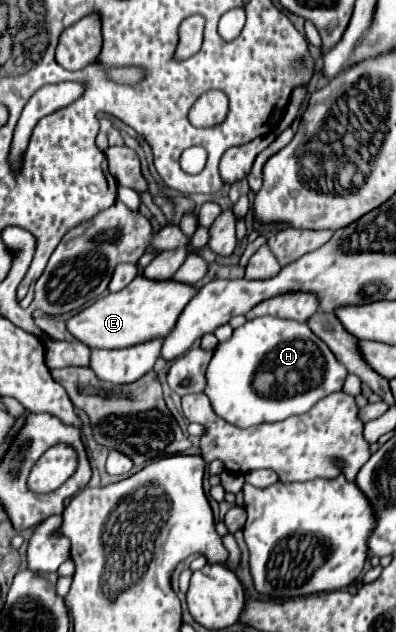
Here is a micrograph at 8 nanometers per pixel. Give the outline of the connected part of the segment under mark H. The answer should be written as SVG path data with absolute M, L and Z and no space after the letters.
M258 317L234 329L232 339L216 347L206 371L204 393L208 395L216 415L236 427L250 427L260 423L282 421L286 417L310 411L320 399L334 391L340 391L346 375L346 369L340 367L326 343L322 343L322 339L318 339L308 325L274 317Z

